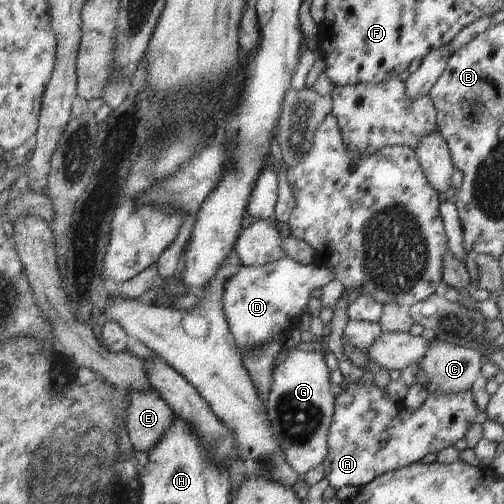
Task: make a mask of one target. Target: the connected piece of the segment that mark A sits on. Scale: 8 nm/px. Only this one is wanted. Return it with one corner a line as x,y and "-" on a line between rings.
339,382
344,387
343,391
335,397
333,402
333,412
331,414
331,424
325,436
327,454
323,458
324,478
328,485
336,491
343,486
353,486
359,488
363,484
371,482
373,478
383,474
383,472
397,470
420,461
425,454
435,454
453,444
465,436
469,426
474,423
477,416
477,408
471,396
471,390
455,392
455,394
428,394
425,402
417,410
407,410
404,405
393,402
387,396
385,387
379,388
373,383
347,383

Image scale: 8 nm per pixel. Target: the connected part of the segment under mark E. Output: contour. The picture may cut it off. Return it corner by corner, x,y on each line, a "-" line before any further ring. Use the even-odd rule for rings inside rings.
129,389
126,393
129,396
126,427
131,442
137,451
149,453
173,426
174,409
155,389
137,392

